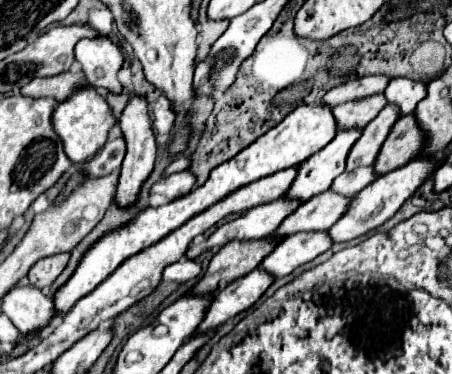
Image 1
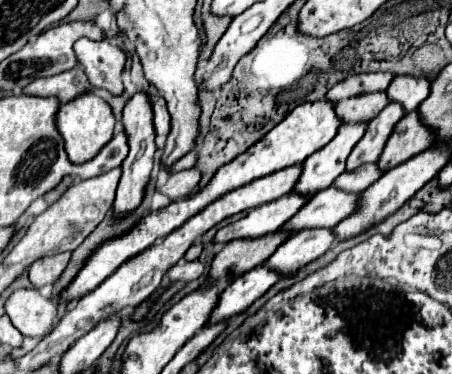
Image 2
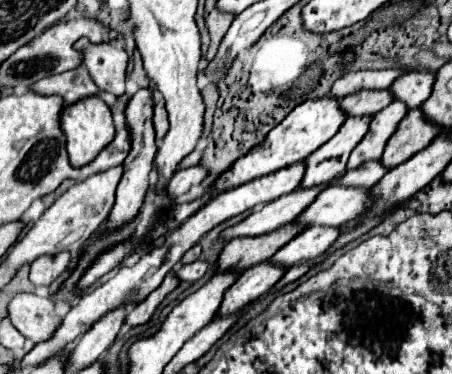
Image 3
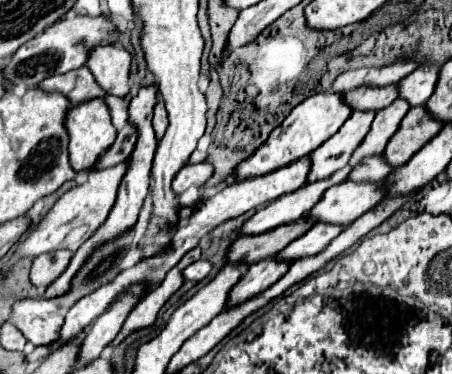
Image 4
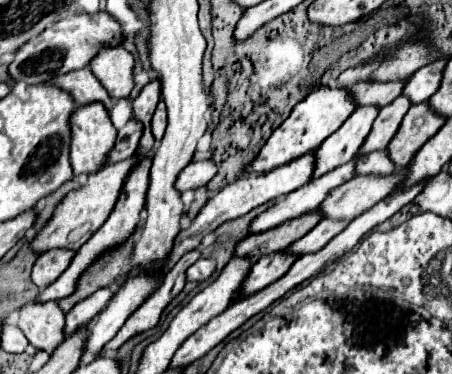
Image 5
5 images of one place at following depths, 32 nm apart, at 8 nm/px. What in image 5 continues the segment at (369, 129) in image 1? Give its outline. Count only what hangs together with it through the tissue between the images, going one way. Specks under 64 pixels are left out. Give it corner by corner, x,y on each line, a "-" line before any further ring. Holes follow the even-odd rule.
398,96
394,102
390,102
388,106
384,106
374,122
374,128
368,136
368,140
364,142
364,148
360,148
362,152
374,152
376,148
386,148
390,144
390,140
394,138
404,114
410,108
410,100
408,96

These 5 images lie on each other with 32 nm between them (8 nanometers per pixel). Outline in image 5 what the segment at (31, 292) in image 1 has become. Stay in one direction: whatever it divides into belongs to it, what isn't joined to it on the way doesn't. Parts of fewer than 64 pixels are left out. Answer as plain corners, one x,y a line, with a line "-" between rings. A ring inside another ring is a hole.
28,302
16,310
16,326
24,332
36,350
44,350
48,354
52,354
64,342
64,324
64,312
60,312
56,302

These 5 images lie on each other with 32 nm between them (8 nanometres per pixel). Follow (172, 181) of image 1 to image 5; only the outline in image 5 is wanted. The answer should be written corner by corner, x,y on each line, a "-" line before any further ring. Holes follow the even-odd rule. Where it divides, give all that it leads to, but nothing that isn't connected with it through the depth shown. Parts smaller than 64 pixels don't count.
212,160
192,162
180,172
180,176
176,180
176,188
180,188
180,192
184,192
184,190
190,190
190,188
206,186
216,176
216,172
218,172
218,166

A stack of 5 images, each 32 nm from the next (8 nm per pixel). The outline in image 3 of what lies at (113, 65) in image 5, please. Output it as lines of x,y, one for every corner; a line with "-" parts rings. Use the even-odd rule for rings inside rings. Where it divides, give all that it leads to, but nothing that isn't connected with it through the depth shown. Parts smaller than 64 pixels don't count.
80,40
76,48
84,52
84,66
92,72
92,80
96,80
100,90
114,96
122,96
126,92
126,68
130,62
126,50
112,44
88,44
88,40

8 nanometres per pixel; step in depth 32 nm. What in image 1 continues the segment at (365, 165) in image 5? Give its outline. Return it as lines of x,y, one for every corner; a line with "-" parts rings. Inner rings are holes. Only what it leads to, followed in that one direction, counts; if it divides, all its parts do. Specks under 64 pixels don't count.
364,166
364,168
356,168
352,172
342,172
334,180
332,188
336,188
336,192
344,192
344,194
354,196
356,192
360,192
368,184
372,184
376,178
378,178
378,174
374,172
374,166

